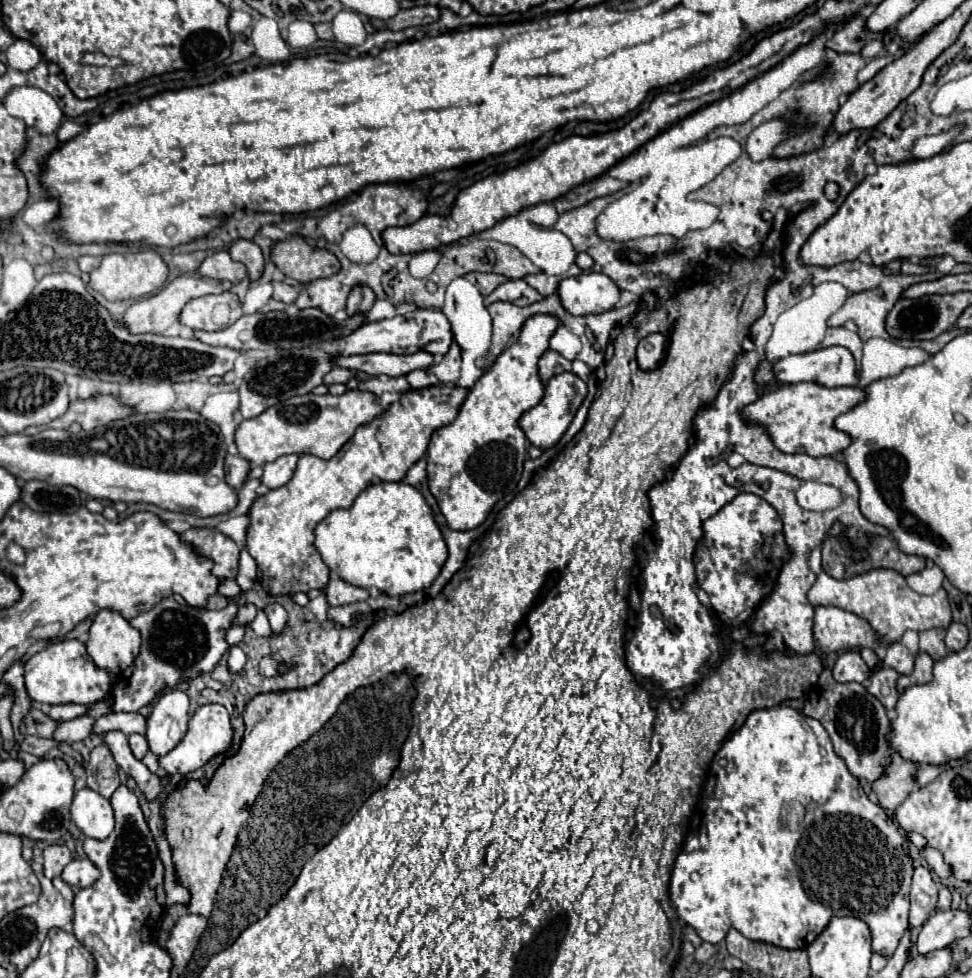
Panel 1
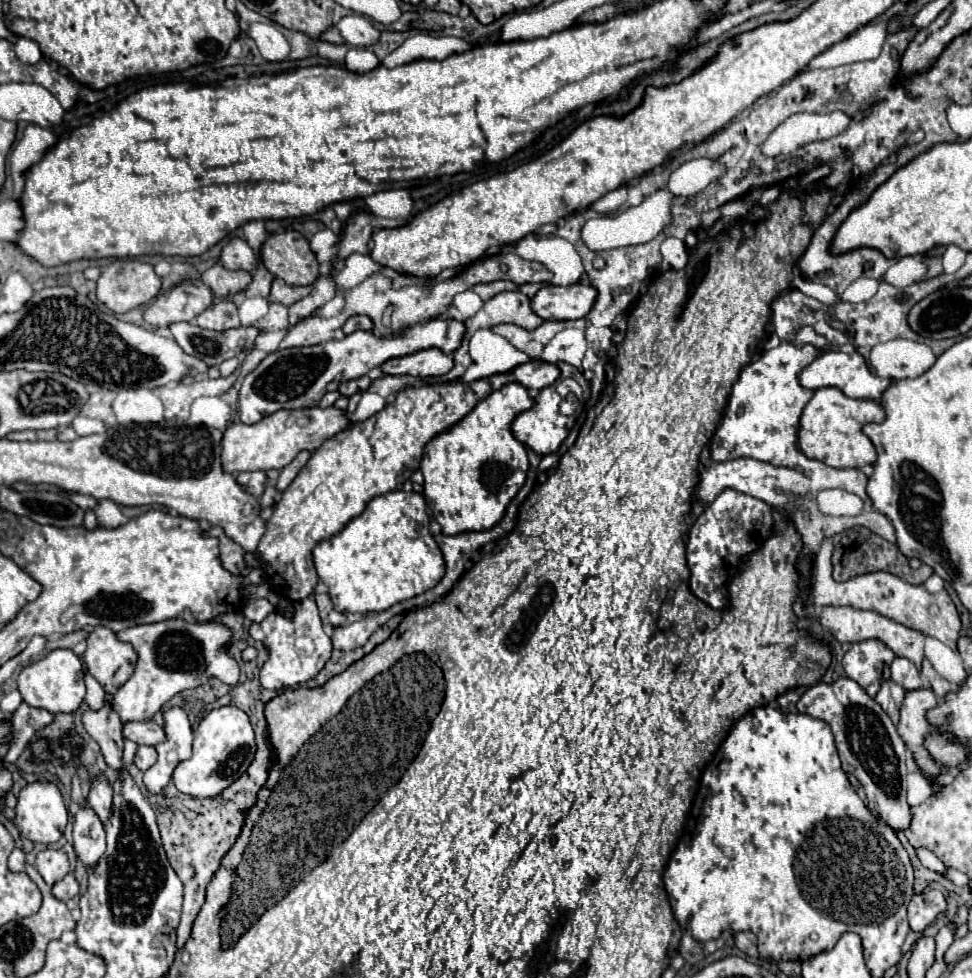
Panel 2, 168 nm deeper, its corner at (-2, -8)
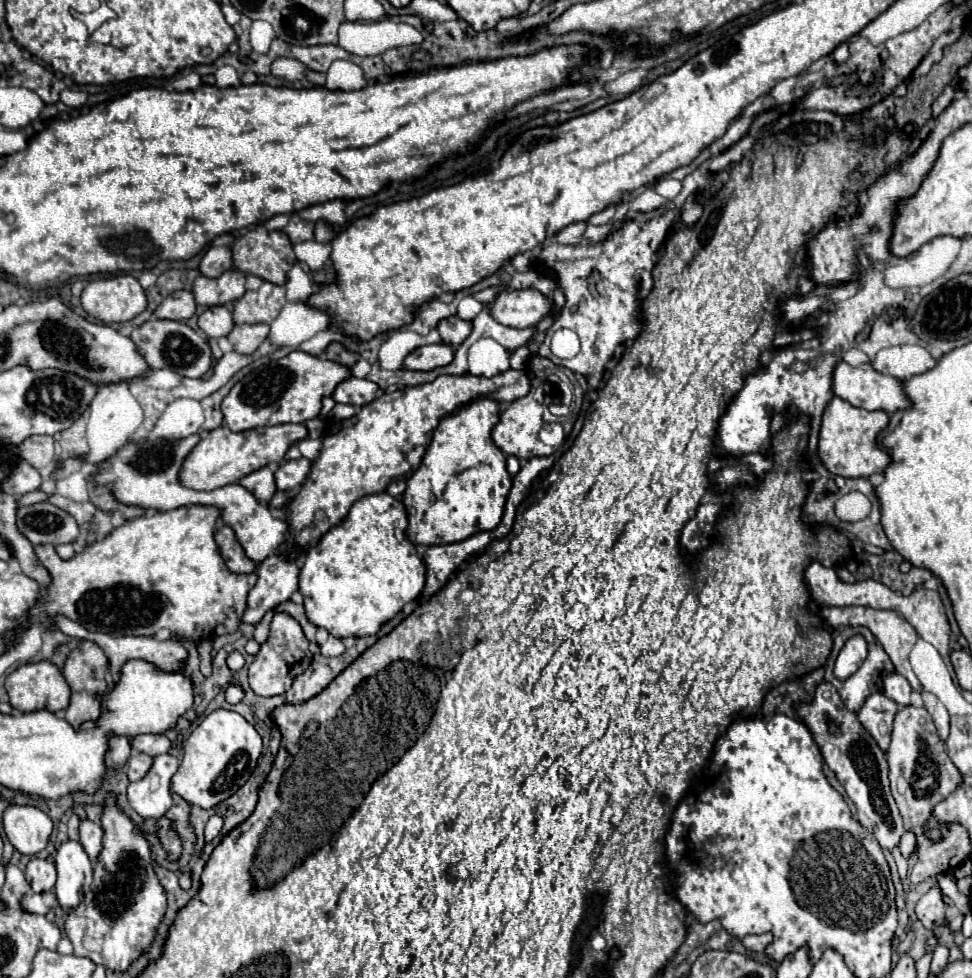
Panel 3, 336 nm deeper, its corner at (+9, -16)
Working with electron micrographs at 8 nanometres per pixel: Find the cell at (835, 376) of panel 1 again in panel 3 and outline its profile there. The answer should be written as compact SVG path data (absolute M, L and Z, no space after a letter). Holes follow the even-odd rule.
M846 362L836 364L834 374L832 374L832 392L834 396L850 402L856 408L864 408L864 410L884 410L888 414L908 408L910 402L904 398L902 392L902 382L884 374L878 374L872 364L860 364L860 366L850 366Z

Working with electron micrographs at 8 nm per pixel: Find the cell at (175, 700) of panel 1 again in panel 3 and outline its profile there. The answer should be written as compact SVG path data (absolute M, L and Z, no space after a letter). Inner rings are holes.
M160 754L154 758L148 774L132 782L128 786L128 802L130 806L144 818L156 818L156 826L160 830L160 840L164 848L170 852L170 860L180 856L180 842L174 832L168 830L168 820L164 818L166 810L172 806L170 796L170 778L178 770L178 758L172 754Z

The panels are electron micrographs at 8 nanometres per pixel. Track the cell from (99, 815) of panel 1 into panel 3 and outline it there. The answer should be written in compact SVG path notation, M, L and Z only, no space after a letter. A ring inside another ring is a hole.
M66 840L58 848L54 864L58 870L56 898L60 906L70 912L78 906L84 896L82 892L86 892L92 884L92 862L78 840Z

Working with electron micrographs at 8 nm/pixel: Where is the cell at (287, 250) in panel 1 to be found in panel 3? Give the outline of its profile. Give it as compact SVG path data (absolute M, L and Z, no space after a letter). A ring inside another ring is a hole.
M256 226L256 228L248 230L246 234L238 236L236 242L232 244L232 258L234 258L234 266L240 272L258 276L258 278L262 278L270 284L276 284L276 286L286 284L286 276L288 276L290 268L296 264L296 256L292 252L290 238L280 230L268 232L264 226Z

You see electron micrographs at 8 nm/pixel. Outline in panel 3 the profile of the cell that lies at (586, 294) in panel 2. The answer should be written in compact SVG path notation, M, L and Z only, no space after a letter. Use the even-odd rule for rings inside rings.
M508 290L502 292L492 304L492 316L512 328L534 328L544 318L556 322L560 318L560 308L552 296L530 290Z

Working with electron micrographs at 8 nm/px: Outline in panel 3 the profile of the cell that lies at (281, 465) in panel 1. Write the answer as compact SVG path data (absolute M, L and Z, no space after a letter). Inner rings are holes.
M306 458L290 460L290 462L282 464L282 466L274 472L276 488L278 488L278 490L284 490L284 492L290 492L290 490L298 488L298 486L306 480L308 472L310 472L310 460L306 460Z

